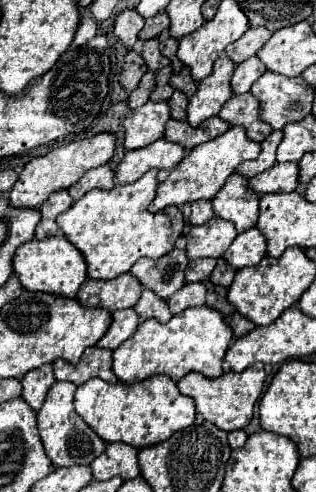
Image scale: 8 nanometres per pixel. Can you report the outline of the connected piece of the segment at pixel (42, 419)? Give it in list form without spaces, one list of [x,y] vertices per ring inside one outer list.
[[[55,382],[47,392],[47,398],[37,414],[37,428],[43,442],[43,448],[53,462],[53,466],[73,466],[73,464],[91,464],[103,450],[105,444],[99,436],[79,418],[73,408],[73,394],[77,386],[71,382]]]

